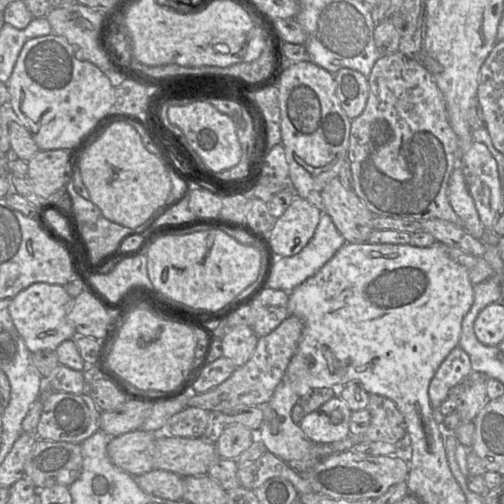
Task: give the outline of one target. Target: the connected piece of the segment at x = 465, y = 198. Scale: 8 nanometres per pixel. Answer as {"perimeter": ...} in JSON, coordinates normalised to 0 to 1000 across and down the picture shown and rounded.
{"perimeter":[[[905,329],[889,359],[891,401],[915,437],[915,450],[935,468],[954,474],[962,462],[946,413],[940,403],[913,329]]]}

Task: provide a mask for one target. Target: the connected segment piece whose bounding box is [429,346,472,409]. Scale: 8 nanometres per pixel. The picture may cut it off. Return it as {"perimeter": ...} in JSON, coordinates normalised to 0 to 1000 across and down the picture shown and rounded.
{"perimeter":[[[911,687],[877,718],[851,764],[851,794],[859,812],[873,810],[891,776],[937,738],[931,704]]]}

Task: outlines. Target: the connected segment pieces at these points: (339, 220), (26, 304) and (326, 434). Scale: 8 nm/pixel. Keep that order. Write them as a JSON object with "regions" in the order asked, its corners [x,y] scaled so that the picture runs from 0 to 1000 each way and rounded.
{"regions":[[[[661,353],[647,365],[637,381],[641,395],[641,423],[649,423],[663,446],[692,482],[728,482],[732,468],[742,458],[742,425],[724,409],[700,375],[687,375],[673,353]]],[[[67,562],[22,591],[18,623],[24,641],[62,700],[79,694],[109,696],[123,679],[153,669],[135,631],[145,593],[127,567],[95,562]]],[[[663,786],[629,813],[609,819],[595,839],[607,867],[631,881],[685,871],[692,861],[698,815],[675,788]]]]}

